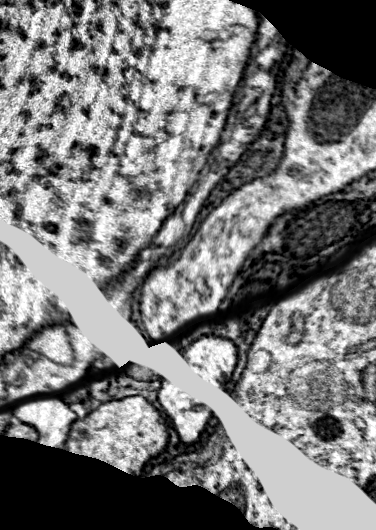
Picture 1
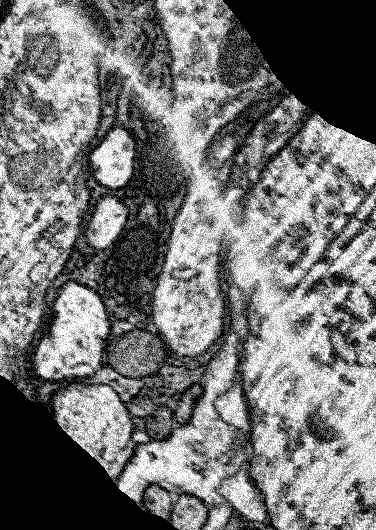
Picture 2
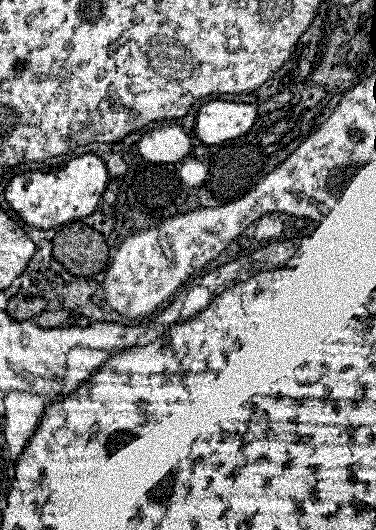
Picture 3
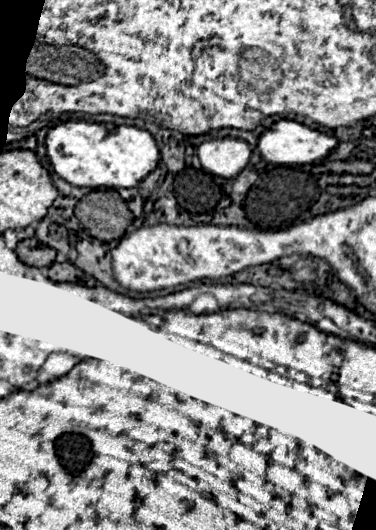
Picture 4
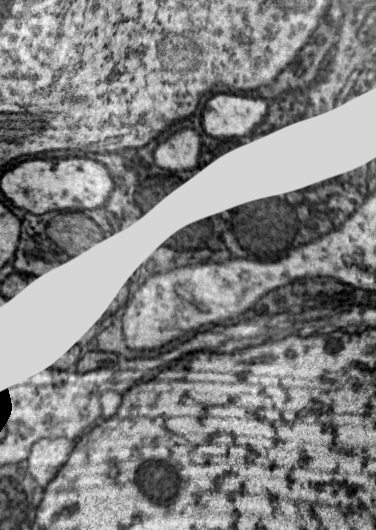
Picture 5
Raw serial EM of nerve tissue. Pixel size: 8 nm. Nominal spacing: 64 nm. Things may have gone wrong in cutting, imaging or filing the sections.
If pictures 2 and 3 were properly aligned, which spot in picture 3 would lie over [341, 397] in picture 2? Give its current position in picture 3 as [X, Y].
[177, 490]

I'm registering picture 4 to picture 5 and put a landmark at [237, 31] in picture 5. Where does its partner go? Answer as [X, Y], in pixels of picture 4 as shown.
[335, 75]

